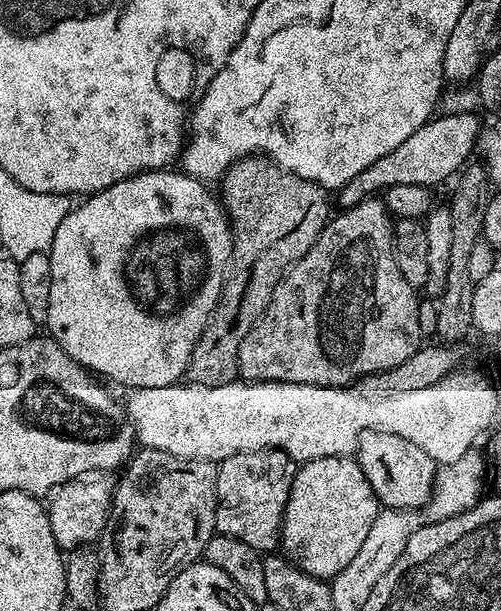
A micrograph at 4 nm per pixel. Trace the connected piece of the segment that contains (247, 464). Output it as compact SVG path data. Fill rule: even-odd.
M266 448L262 452L234 454L219 461L216 469L216 530L219 535L238 538L256 552L272 554L281 547L284 511L290 498L297 465L279 448Z

